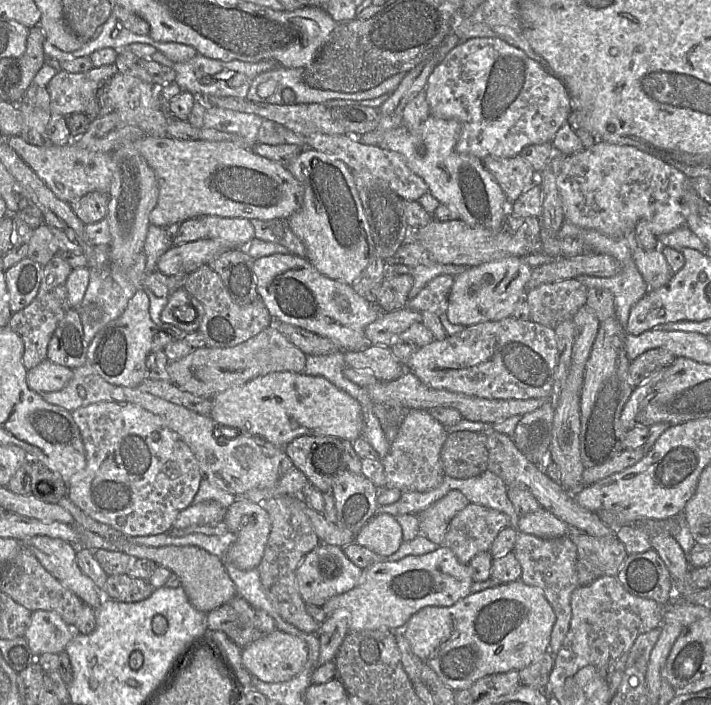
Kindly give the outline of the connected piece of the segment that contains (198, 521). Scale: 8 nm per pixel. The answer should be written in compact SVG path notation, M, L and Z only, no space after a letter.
M208 500L191 504L182 510L173 523L172 529L183 529L197 525L218 524L224 521L227 509L220 503Z

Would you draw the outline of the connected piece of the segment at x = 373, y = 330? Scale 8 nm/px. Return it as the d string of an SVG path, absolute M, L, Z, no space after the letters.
M406 307L382 312L377 320L366 327L365 335L372 345L389 347L399 334L416 322L422 322L421 313Z

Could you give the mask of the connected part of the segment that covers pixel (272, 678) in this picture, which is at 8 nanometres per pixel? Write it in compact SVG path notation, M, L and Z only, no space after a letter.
M275 630L242 649L244 668L266 683L286 682L304 667L308 649L296 636Z

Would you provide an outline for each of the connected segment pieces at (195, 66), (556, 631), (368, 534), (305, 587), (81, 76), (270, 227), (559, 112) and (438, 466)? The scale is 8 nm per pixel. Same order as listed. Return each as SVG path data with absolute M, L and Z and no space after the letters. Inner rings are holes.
M159 50L152 55L151 59L164 66L171 67L175 71L175 82L180 86L182 91L190 92L194 96L212 95L216 97L234 97L240 99L246 99L250 84L258 74L272 70L279 65L276 61L269 60L259 62L233 60L224 62L207 58L199 53L187 62L173 62ZM234 73L244 74L246 76L246 81L239 86L231 85L230 81L232 81L232 75Z
M519 532L513 552L521 565L520 579L527 585L540 588L554 610L556 621L549 643L549 652L554 656L560 650L568 633L572 618L571 594L579 587L576 571L577 547L568 535L555 539L543 539Z
M376 514L355 536L355 542L379 557L394 554L402 544L402 528L390 514Z
M320 543L301 561L296 570L298 591L307 605L322 607L325 602L353 589L362 579L364 570L352 563L341 547Z
M114 63L92 67L81 73L59 70L47 85L51 115L66 117L73 113L85 114L98 90L103 89L117 72L118 68Z
M277 218L272 220L250 220L254 230L255 237L265 241L280 244L286 247L290 254L305 257L306 248L304 243L293 233L289 226L289 220Z
M496 37L462 40L433 70L424 92L432 116L460 123L456 151L472 154L481 160L486 156L514 157L526 146L551 142L573 110L567 89L557 76L521 49Z
M407 409L388 454L381 459L386 475L385 488L397 488L402 492L426 492L438 487L445 476L440 452L448 434L446 427L428 410Z

